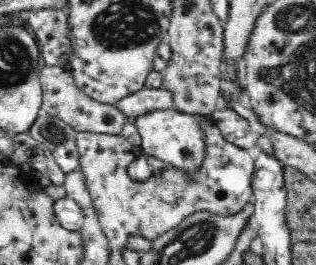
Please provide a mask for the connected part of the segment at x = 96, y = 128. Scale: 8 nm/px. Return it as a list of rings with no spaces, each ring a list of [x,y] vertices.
[[[45,65],[39,74],[42,86],[42,112],[57,117],[71,128],[80,132],[120,135],[123,124],[128,120],[113,104],[103,104],[87,96],[75,84],[68,68]]]

